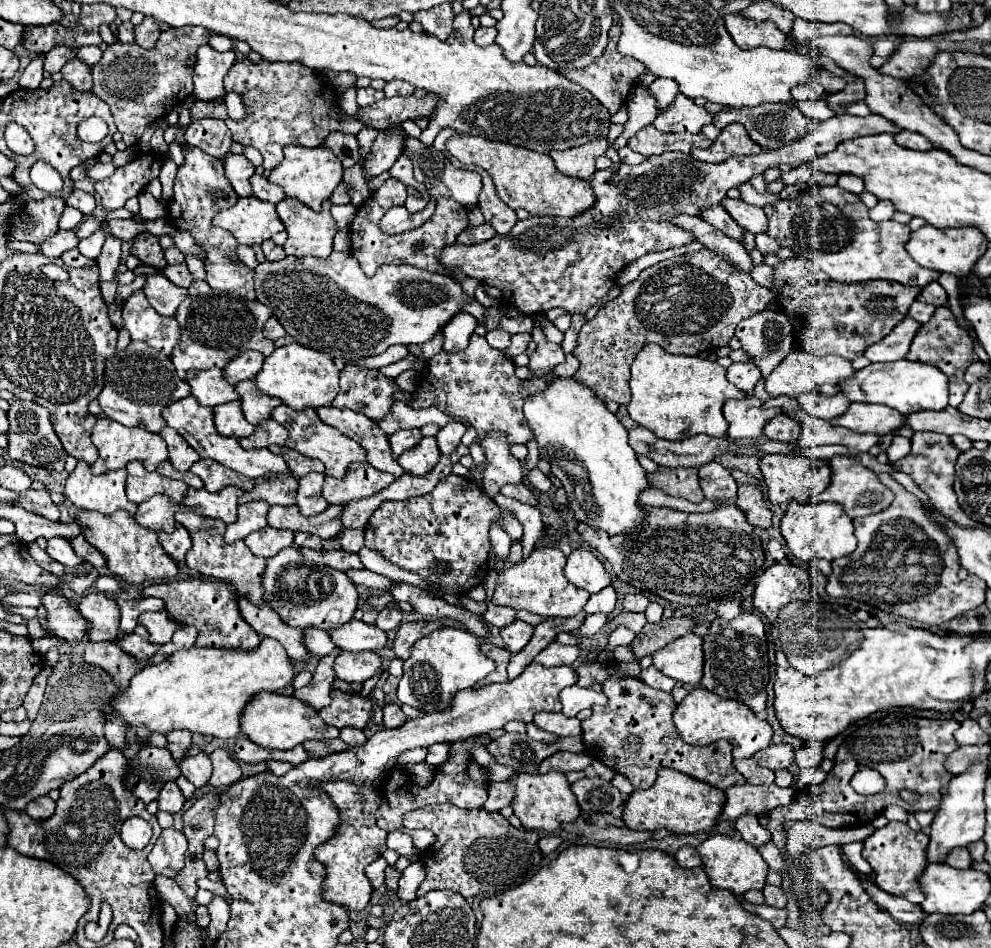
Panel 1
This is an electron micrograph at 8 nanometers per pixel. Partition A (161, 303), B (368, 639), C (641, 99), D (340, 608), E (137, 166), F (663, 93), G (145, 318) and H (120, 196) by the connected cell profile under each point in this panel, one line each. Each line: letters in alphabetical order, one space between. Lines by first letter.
A
B
C
D
E H
F
G

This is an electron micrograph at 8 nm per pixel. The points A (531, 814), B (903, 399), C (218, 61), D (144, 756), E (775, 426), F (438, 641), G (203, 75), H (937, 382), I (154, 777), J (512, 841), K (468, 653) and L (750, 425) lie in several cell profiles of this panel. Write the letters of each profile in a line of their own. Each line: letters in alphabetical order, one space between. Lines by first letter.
A
B H
C G
D I
E
F K
J
L

